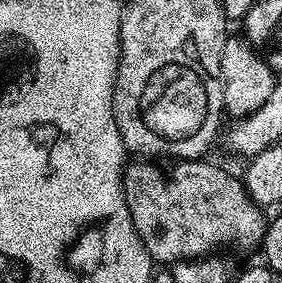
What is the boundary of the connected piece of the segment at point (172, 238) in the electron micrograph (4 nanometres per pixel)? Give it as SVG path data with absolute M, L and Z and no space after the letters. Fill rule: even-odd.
M135 160L123 172L123 195L141 236L141 244L159 264L174 264L184 260L203 260L214 250L236 246L251 250L260 245L265 233L264 211L253 201L246 185L227 170L208 160L183 160L168 174L162 174L145 160Z

